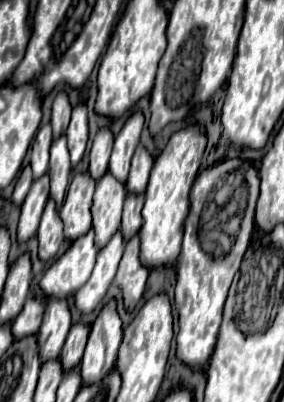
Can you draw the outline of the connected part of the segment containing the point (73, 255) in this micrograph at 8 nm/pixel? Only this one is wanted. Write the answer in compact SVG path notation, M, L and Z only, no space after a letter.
M94 230L76 238L72 246L44 272L40 280L44 294L66 298L68 294L74 294L78 288L82 288L92 274L96 252L98 248L94 244Z

